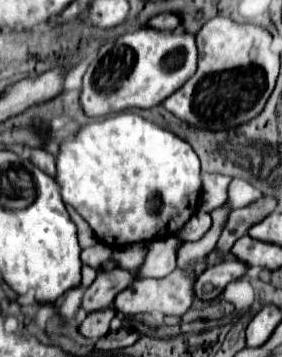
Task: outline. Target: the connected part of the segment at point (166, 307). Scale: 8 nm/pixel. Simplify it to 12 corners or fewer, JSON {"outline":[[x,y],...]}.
{"outline":[[196,264],[138,278],[114,300],[124,314],[180,316],[194,300]]}

